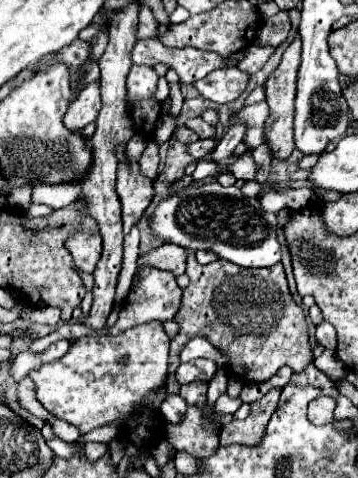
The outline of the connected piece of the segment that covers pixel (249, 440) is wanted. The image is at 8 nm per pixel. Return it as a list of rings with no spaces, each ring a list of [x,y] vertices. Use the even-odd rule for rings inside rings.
[[[270,390],[264,400],[256,400],[250,404],[250,414],[244,420],[234,420],[230,424],[224,424],[219,431],[219,443],[221,446],[230,444],[242,444],[242,446],[256,446],[262,442],[262,436],[266,432],[266,426],[274,408],[278,406],[280,390]]]

